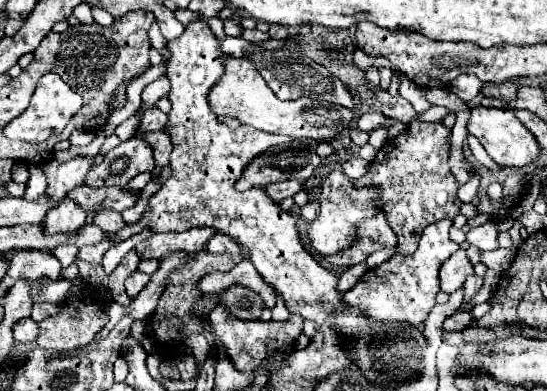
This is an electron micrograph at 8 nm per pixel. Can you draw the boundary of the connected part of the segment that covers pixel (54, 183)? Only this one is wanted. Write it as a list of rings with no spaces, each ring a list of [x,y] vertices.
[[[87,157],[71,159],[67,163],[57,163],[57,159],[53,159],[47,165],[43,165],[43,173],[47,175],[47,181],[49,181],[47,197],[59,201],[71,189],[83,185],[89,165],[91,165],[91,159],[87,159]]]

